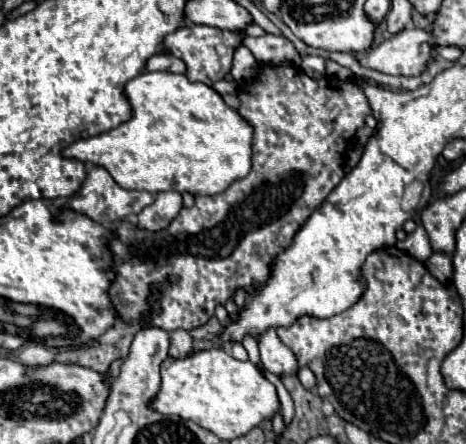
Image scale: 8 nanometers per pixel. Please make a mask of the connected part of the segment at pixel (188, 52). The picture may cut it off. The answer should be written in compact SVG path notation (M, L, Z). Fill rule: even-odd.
M203 25L181 27L163 39L163 51L181 59L187 65L185 77L191 83L205 83L205 85L213 85L215 81L221 81L229 73L233 51L237 45L241 45L241 35L233 31L203 27Z

